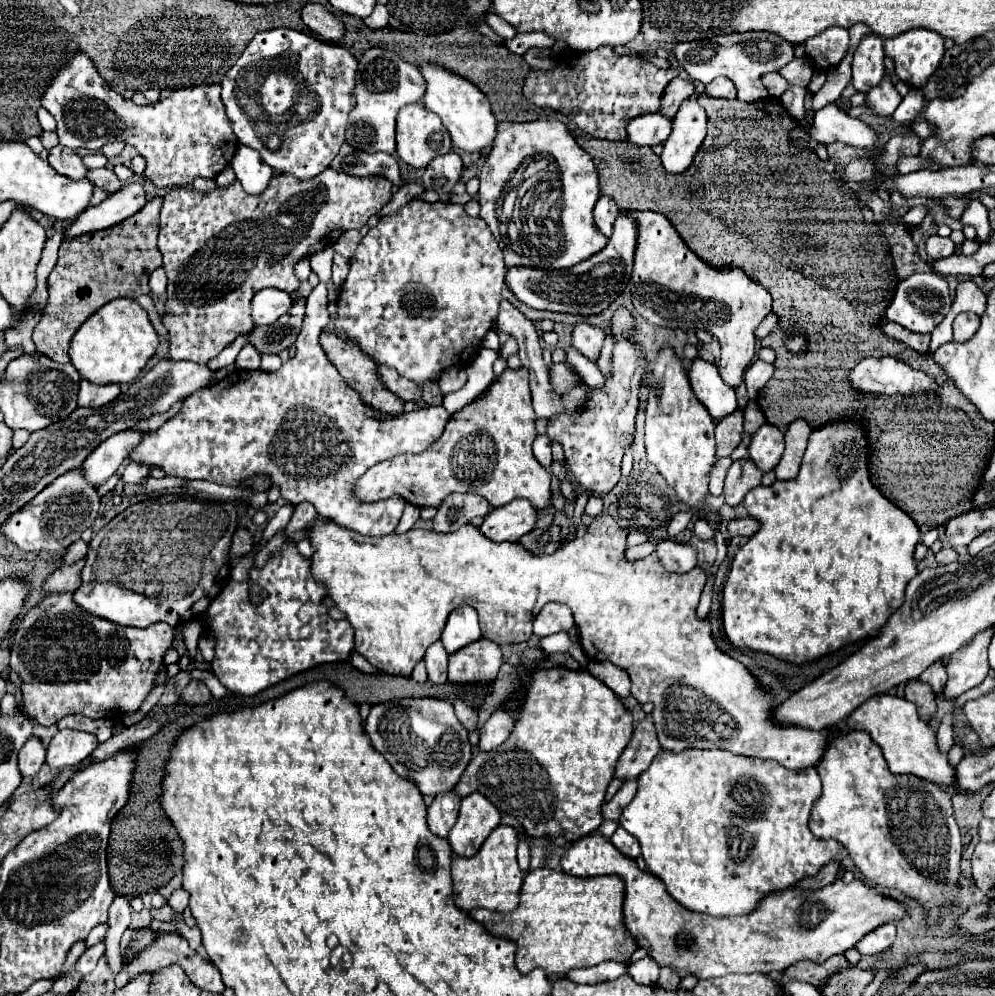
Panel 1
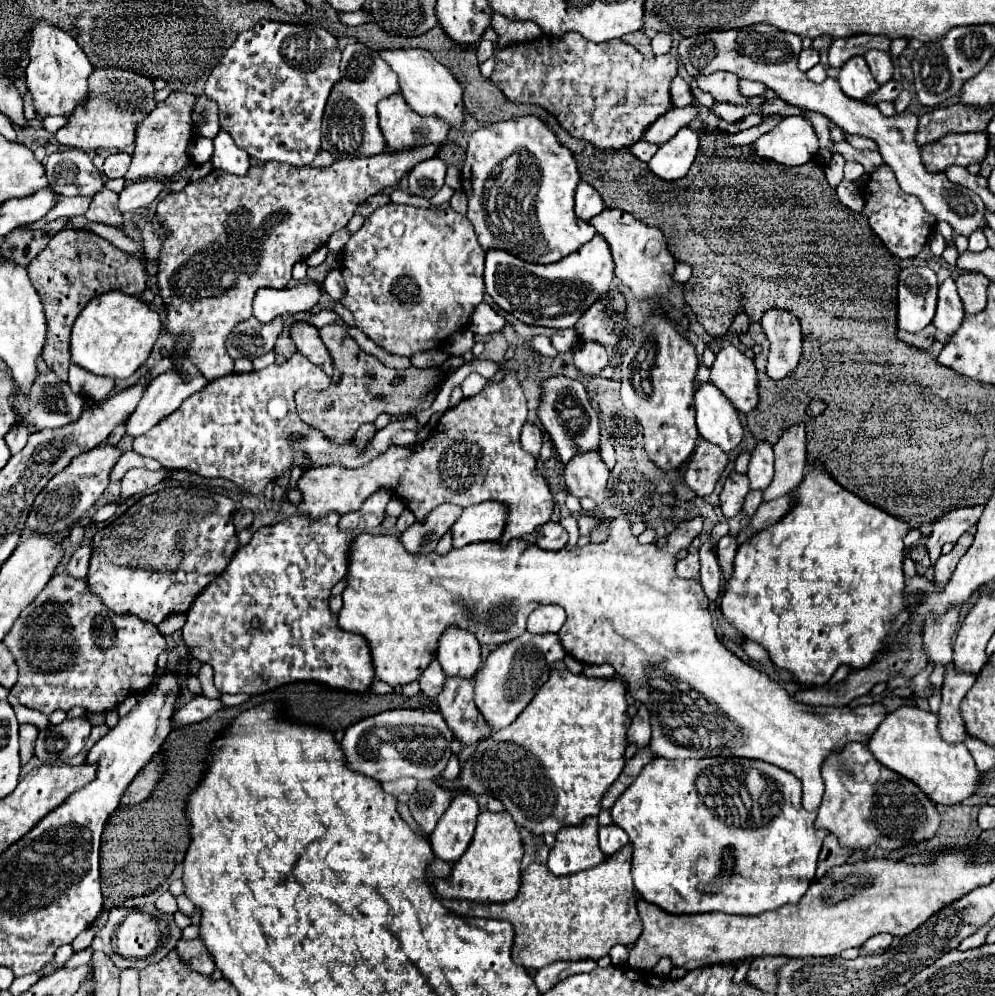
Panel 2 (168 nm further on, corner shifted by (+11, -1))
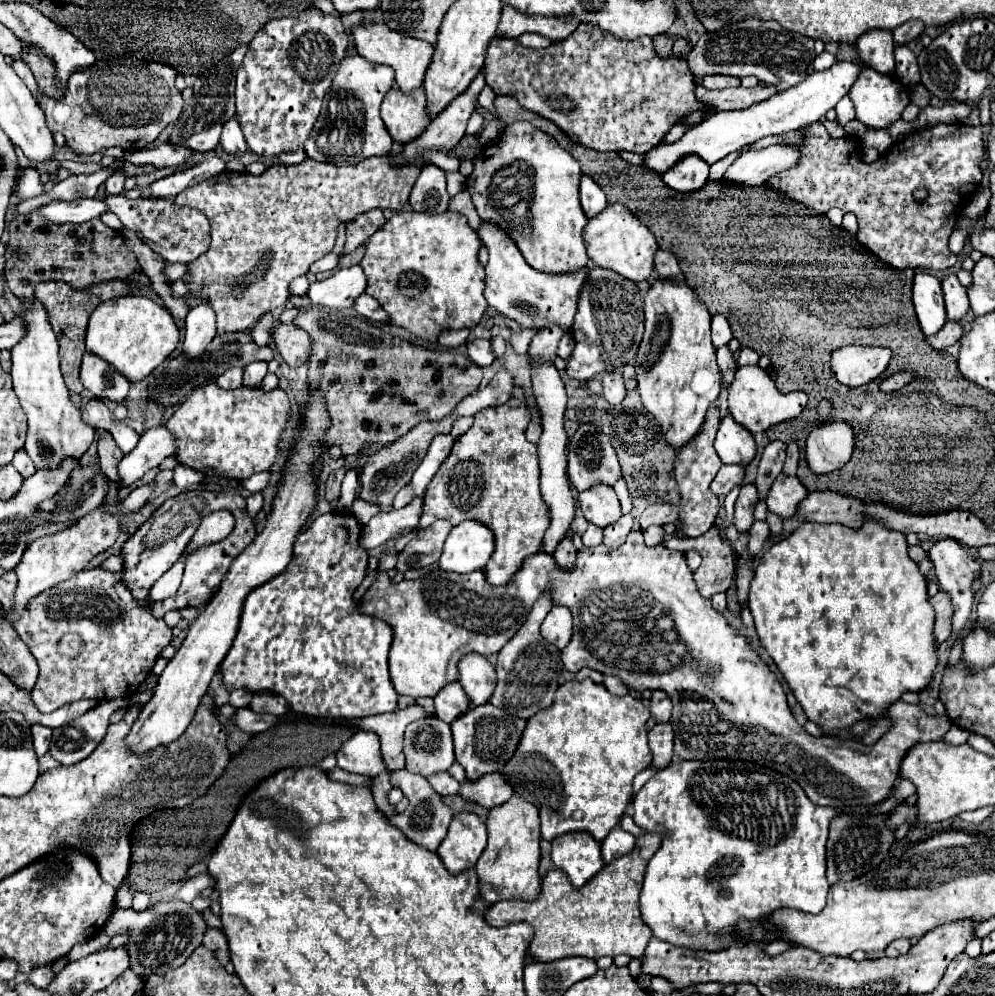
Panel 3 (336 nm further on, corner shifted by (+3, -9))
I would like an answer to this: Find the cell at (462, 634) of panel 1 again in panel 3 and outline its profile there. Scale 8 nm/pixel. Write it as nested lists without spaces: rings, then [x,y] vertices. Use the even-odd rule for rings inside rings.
[[[468,653],[462,657],[460,665],[460,685],[464,687],[466,695],[474,705],[484,705],[488,703],[490,695],[494,693],[496,687],[496,671],[488,663],[488,659],[476,653]]]

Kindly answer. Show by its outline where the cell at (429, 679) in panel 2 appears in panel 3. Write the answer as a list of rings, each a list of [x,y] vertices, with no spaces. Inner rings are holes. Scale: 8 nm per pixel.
[[[452,683],[452,685],[446,685],[446,689],[442,689],[434,697],[434,705],[436,705],[436,715],[442,721],[452,723],[454,719],[458,719],[470,709],[470,699],[466,697],[460,683]]]

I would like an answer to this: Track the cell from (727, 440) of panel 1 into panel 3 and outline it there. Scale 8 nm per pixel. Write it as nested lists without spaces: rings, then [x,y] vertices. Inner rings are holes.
[[[722,465],[718,475],[714,477],[710,489],[718,497],[724,497],[734,485],[742,485],[742,479],[744,479],[744,469],[738,469],[738,465]]]

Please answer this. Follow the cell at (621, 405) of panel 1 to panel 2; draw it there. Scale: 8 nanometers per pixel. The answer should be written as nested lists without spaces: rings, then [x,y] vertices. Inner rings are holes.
[[[600,451],[576,453],[564,465],[564,481],[566,481],[568,493],[576,497],[590,497],[596,503],[604,501],[608,473],[610,471],[602,461]]]

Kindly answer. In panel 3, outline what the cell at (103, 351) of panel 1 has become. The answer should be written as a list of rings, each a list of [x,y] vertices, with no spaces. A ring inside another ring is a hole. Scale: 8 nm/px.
[[[122,295],[100,303],[88,321],[86,351],[110,361],[130,383],[148,377],[178,345],[180,331],[170,311],[146,295]]]

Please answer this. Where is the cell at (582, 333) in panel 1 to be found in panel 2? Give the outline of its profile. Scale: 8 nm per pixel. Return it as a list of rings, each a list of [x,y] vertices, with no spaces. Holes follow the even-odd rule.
[[[580,341],[574,347],[574,365],[586,375],[598,375],[610,361],[610,353],[596,341]]]

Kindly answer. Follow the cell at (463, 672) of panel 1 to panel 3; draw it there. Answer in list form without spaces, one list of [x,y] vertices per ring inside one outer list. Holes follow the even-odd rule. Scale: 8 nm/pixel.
[[[478,705],[466,711],[466,715],[458,717],[458,721],[452,723],[452,735],[454,735],[454,753],[456,761],[464,767],[466,779],[476,781],[482,775],[498,773],[504,769],[504,765],[512,759],[522,733],[524,733],[526,721],[518,719],[504,709],[496,709],[494,705]]]

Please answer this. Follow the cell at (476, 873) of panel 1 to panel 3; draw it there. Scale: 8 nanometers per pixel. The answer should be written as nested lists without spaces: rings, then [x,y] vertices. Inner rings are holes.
[[[518,795],[510,801],[494,807],[486,819],[488,825],[488,847],[478,859],[480,893],[486,903],[502,899],[536,899],[542,889],[540,867],[540,813],[538,807]]]

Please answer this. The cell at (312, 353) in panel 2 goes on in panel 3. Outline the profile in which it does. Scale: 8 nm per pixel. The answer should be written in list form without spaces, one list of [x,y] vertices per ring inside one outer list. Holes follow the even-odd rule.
[[[278,325],[272,331],[272,341],[276,345],[276,349],[280,351],[282,359],[292,367],[300,367],[302,363],[308,361],[310,355],[310,337],[306,337],[306,333],[298,327],[290,325]]]

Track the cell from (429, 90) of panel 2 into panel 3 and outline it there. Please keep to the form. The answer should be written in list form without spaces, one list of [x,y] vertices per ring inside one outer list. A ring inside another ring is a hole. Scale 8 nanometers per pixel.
[[[376,21],[368,23],[368,25],[354,25],[352,37],[354,37],[354,45],[356,45],[358,55],[368,59],[370,63],[386,63],[394,69],[396,85],[404,93],[410,93],[424,83],[424,73],[426,73],[426,69],[430,65],[430,57],[434,53],[434,47],[430,43],[400,35],[400,33],[392,31],[390,27],[386,27],[384,23],[376,23]]]

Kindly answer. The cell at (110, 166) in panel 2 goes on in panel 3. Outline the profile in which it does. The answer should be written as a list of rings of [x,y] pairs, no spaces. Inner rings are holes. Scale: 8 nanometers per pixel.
[[[114,173],[112,177],[106,179],[106,183],[104,183],[106,195],[120,195],[122,191],[124,191],[124,175],[122,173]]]

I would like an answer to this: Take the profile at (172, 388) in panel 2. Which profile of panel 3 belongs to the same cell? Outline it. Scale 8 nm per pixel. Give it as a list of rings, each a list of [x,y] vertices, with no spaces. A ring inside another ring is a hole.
[[[198,303],[190,309],[186,317],[186,339],[184,339],[184,353],[194,359],[198,353],[210,345],[216,337],[216,317],[214,309],[208,303]]]

